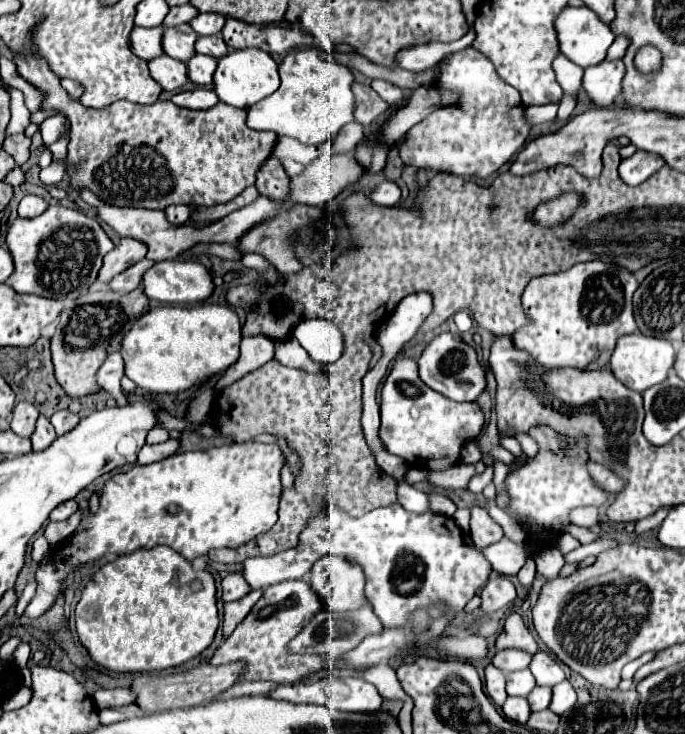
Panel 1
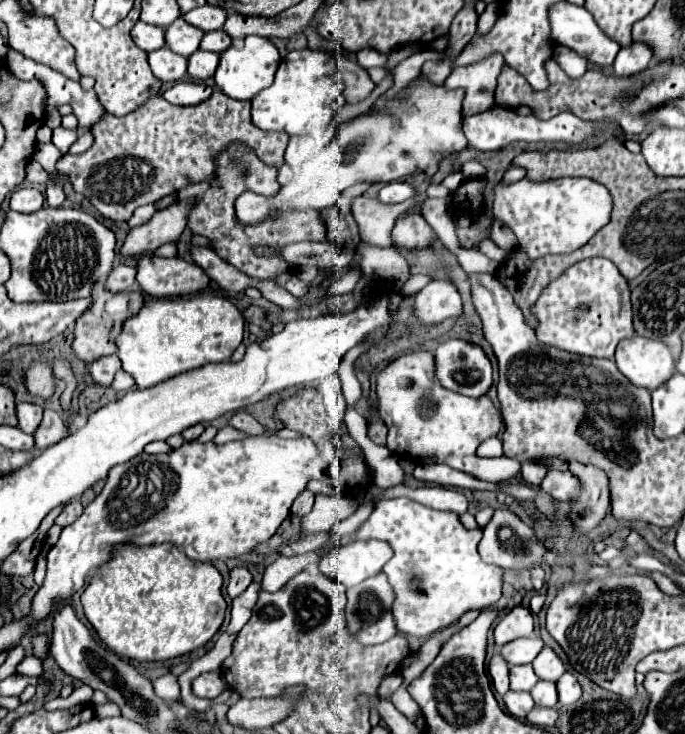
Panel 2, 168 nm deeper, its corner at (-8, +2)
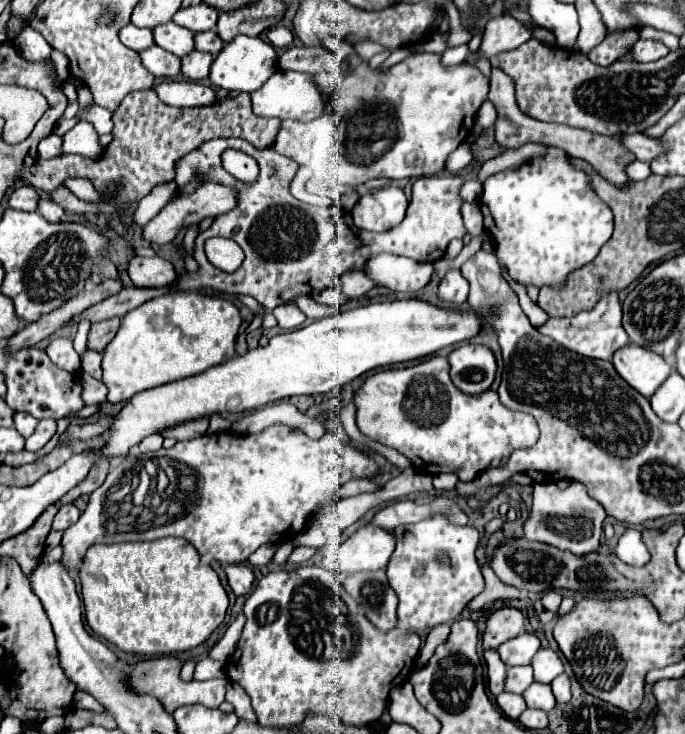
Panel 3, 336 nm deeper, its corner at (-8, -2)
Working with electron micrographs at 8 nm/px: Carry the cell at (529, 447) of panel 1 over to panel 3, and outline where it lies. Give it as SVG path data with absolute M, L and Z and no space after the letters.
M571 481L567 489L557 489L555 483L535 483L533 489L533 507L529 519L523 523L523 537L527 541L541 541L563 551L573 551L575 555L587 555L599 549L607 513L595 499L589 499L581 483Z

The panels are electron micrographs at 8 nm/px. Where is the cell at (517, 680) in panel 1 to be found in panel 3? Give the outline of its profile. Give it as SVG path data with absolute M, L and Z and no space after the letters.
M525 665L525 667L509 667L507 669L505 691L523 693L531 683L533 683L533 669L531 669L531 665Z

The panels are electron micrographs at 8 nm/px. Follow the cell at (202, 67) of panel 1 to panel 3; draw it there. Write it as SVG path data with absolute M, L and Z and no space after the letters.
M191 51L181 59L181 73L191 81L203 81L209 75L211 63L213 63L213 55Z

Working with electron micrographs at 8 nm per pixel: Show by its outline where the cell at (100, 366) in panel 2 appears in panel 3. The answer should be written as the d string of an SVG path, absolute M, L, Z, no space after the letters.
M85 349L81 355L81 371L89 373L91 377L101 381L101 353L93 349Z

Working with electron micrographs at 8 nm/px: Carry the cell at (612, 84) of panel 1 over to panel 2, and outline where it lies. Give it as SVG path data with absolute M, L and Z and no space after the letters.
M633 43L625 49L619 51L619 55L613 61L613 77L631 77L637 75L641 71L645 71L649 67L653 53L651 47L647 47L645 43Z

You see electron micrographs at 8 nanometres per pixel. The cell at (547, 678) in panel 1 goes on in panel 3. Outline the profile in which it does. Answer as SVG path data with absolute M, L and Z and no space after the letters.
M539 649L531 661L531 667L535 673L535 681L539 683L551 683L557 675L563 673L563 663L553 649Z

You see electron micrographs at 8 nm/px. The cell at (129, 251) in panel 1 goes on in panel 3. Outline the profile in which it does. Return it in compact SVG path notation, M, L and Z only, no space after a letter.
M205 183L205 187L199 187L193 195L187 197L179 197L173 199L165 205L165 209L159 211L159 215L155 215L147 225L145 225L145 239L149 239L151 243L171 243L177 233L185 227L189 227L191 223L201 223L205 217L217 217L221 213L227 213L231 209L237 207L237 189L221 185L221 183Z

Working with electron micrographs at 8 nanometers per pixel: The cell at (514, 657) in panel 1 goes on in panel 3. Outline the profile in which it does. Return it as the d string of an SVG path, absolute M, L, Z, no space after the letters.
M521 633L509 641L505 641L497 651L501 655L501 661L507 667L513 665L529 665L533 655L539 651L541 643L533 633Z

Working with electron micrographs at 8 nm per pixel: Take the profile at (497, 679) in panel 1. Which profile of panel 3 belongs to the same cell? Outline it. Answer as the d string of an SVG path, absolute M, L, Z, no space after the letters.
M485 651L483 653L485 663L487 663L487 677L489 677L489 691L493 695L499 695L503 691L503 683L505 683L505 675L507 675L507 667L501 663L497 651Z

